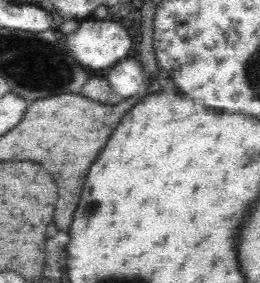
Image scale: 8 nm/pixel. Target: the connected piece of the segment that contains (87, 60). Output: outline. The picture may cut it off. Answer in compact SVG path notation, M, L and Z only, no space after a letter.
M85 20L67 35L65 46L83 67L103 70L129 58L133 40L117 21Z

